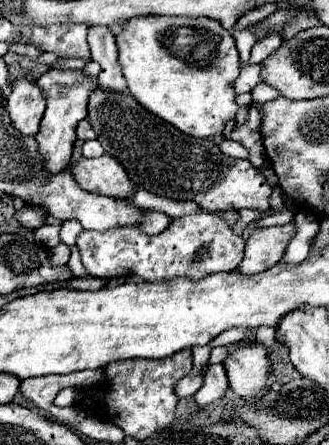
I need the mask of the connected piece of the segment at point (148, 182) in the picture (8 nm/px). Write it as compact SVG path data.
M97 85L89 97L87 111L87 121L97 133L97 141L107 155L125 165L139 189L161 197L195 201L205 211L239 211L245 207L261 213L269 211L271 187L249 161L223 155L211 139L181 133L143 109L129 93L109 93Z

